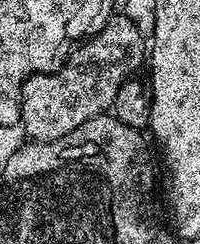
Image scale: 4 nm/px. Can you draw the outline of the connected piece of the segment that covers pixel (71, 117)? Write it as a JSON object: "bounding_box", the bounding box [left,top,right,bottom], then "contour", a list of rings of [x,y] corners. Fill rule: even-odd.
{"bounding_box":[20,51,118,143],"contour":[[[73,51],[70,58],[60,66],[59,71],[50,74],[38,73],[32,75],[22,85],[22,101],[20,103],[20,124],[24,127],[25,136],[38,143],[49,143],[66,137],[66,133],[74,133],[78,125],[90,121],[94,117],[113,110],[118,88],[110,81],[102,81],[102,63],[82,63],[82,53]]]}

